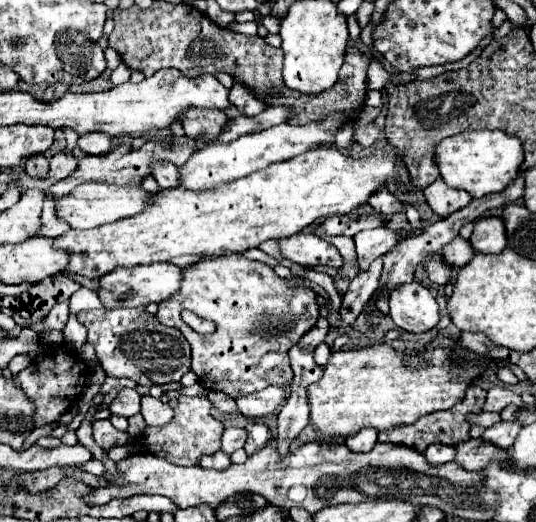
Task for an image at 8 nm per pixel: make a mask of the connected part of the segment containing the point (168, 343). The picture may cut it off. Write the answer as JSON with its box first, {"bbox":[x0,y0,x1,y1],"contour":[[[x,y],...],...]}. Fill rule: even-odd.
{"bbox":[78,306,190,386],"contour":[[[144,306],[120,310],[90,310],[80,312],[78,322],[88,328],[88,342],[96,348],[98,360],[108,376],[130,378],[140,386],[180,382],[190,370],[190,344],[178,328],[168,328],[148,314]]]}

